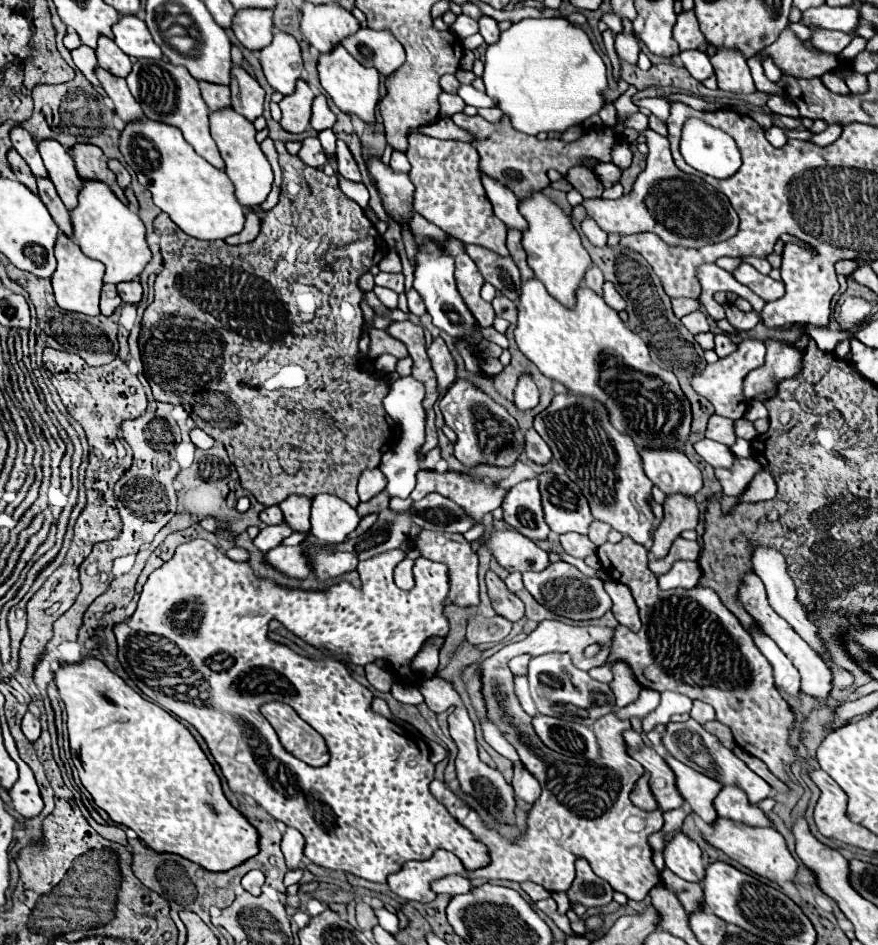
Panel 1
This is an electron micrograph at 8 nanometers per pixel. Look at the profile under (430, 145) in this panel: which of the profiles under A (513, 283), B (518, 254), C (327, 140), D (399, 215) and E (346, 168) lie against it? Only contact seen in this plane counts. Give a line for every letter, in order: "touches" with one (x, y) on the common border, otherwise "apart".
A: touches (488, 249)
B: touches (505, 242)
C: apart
D: touches (414, 189)
E: apart

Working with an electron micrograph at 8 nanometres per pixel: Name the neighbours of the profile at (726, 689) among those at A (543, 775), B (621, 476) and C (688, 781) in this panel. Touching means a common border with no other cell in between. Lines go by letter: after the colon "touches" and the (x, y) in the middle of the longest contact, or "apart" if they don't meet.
A: touches (610, 648)
B: touches (633, 540)
C: apart

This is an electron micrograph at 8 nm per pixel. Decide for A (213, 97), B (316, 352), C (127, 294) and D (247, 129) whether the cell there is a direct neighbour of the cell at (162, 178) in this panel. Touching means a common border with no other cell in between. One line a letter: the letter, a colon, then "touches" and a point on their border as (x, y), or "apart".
A: apart
B: touches (185, 232)
C: apart
D: touches (234, 190)

